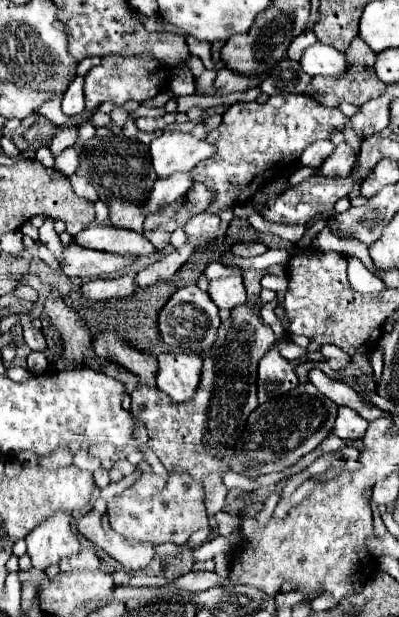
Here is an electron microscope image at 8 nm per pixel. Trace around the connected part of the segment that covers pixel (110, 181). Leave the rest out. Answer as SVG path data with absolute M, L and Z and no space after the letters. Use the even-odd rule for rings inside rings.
M109 134L105 138L93 136L79 152L77 176L83 176L93 184L99 194L99 200L103 200L109 208L109 222L113 226L139 232L143 230L145 214L141 214L141 206L145 198L149 198L149 190L157 180L149 158L149 146L139 140L131 140L123 134Z

